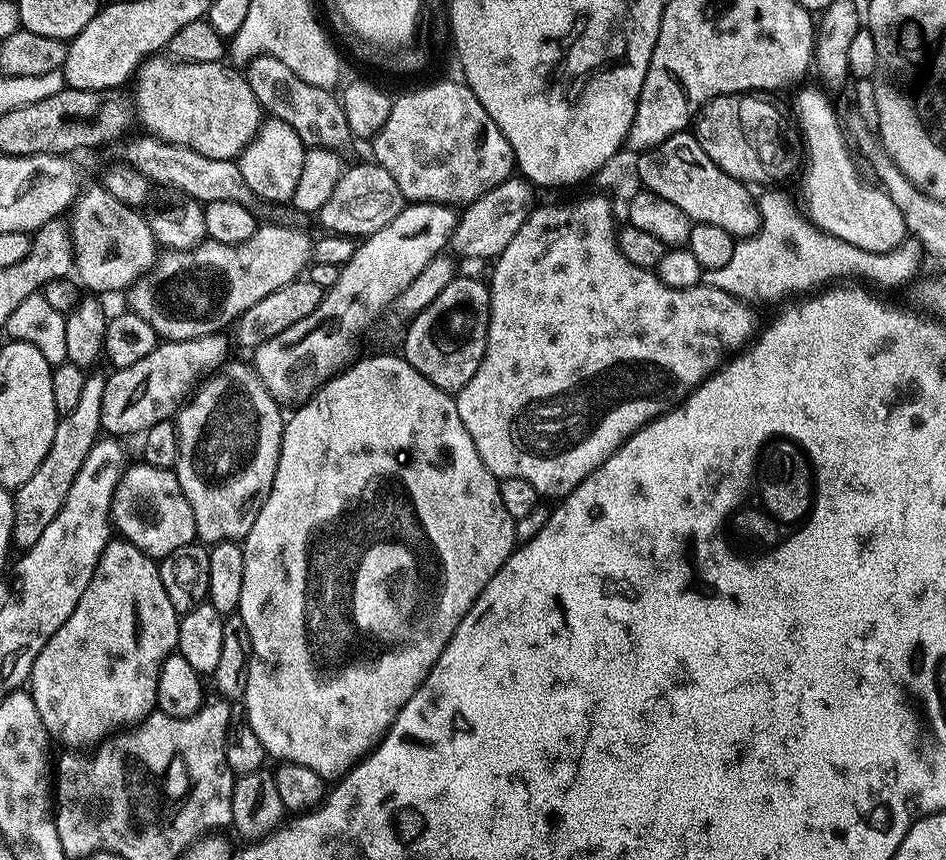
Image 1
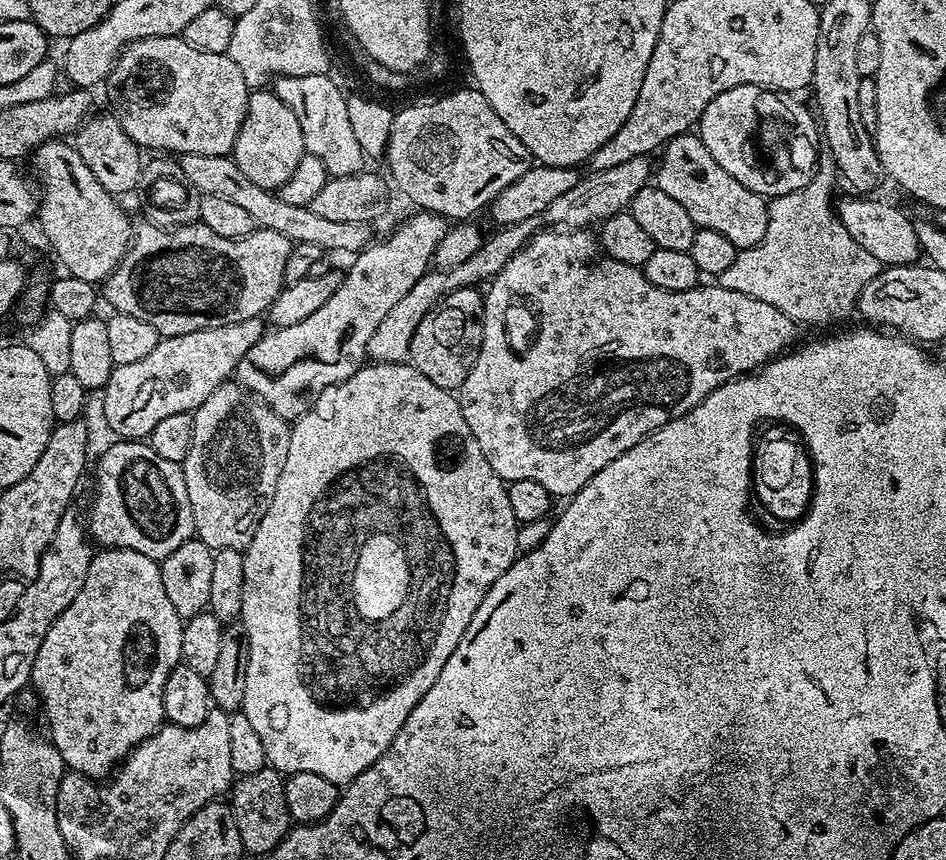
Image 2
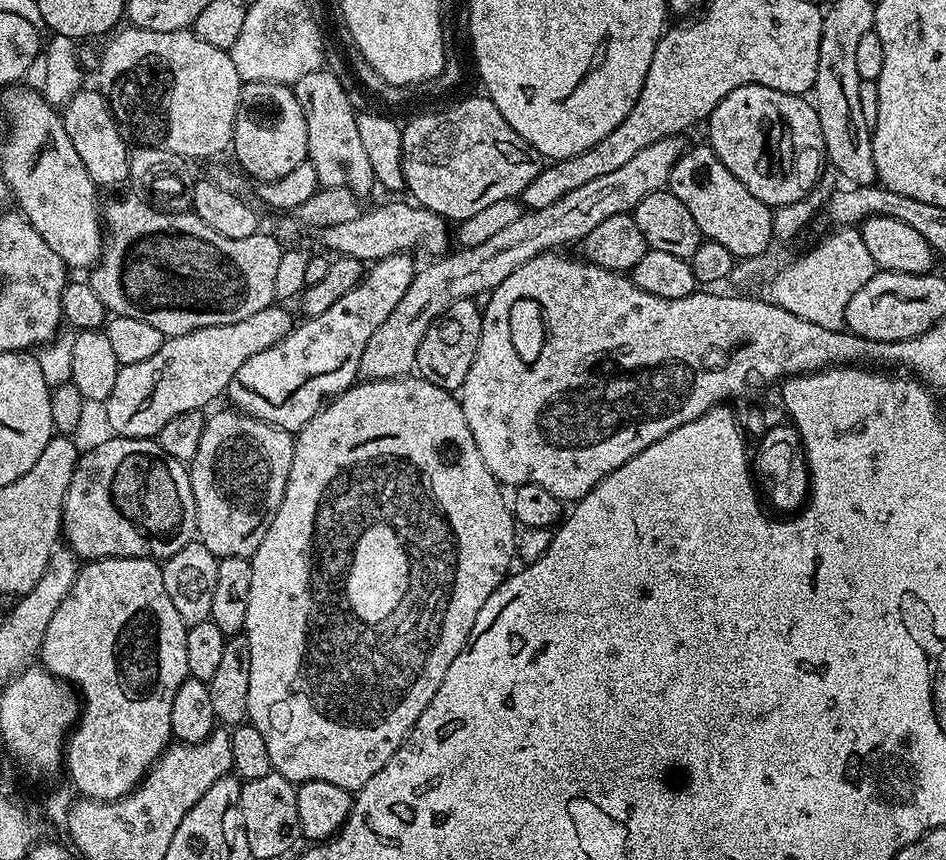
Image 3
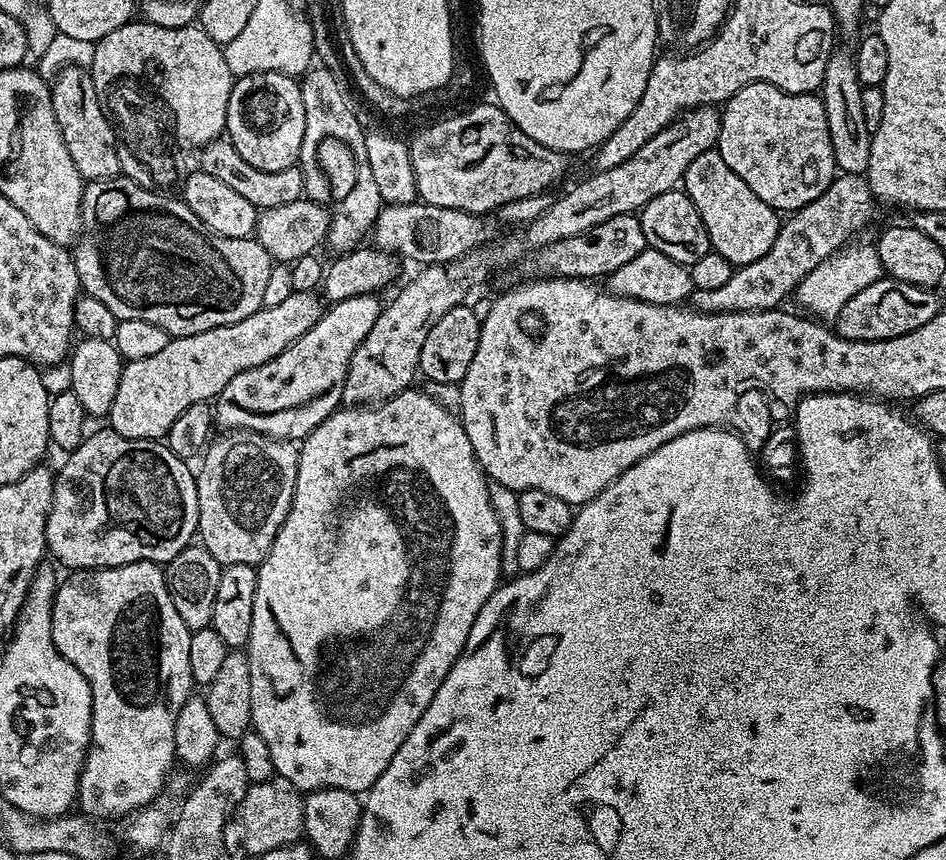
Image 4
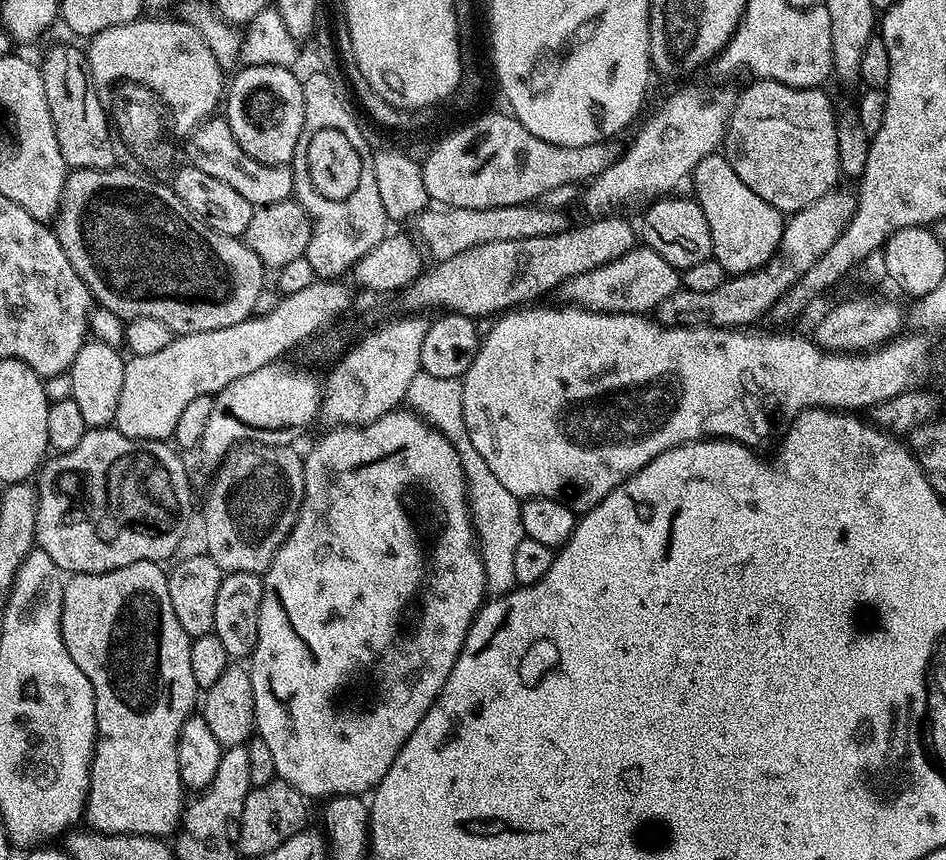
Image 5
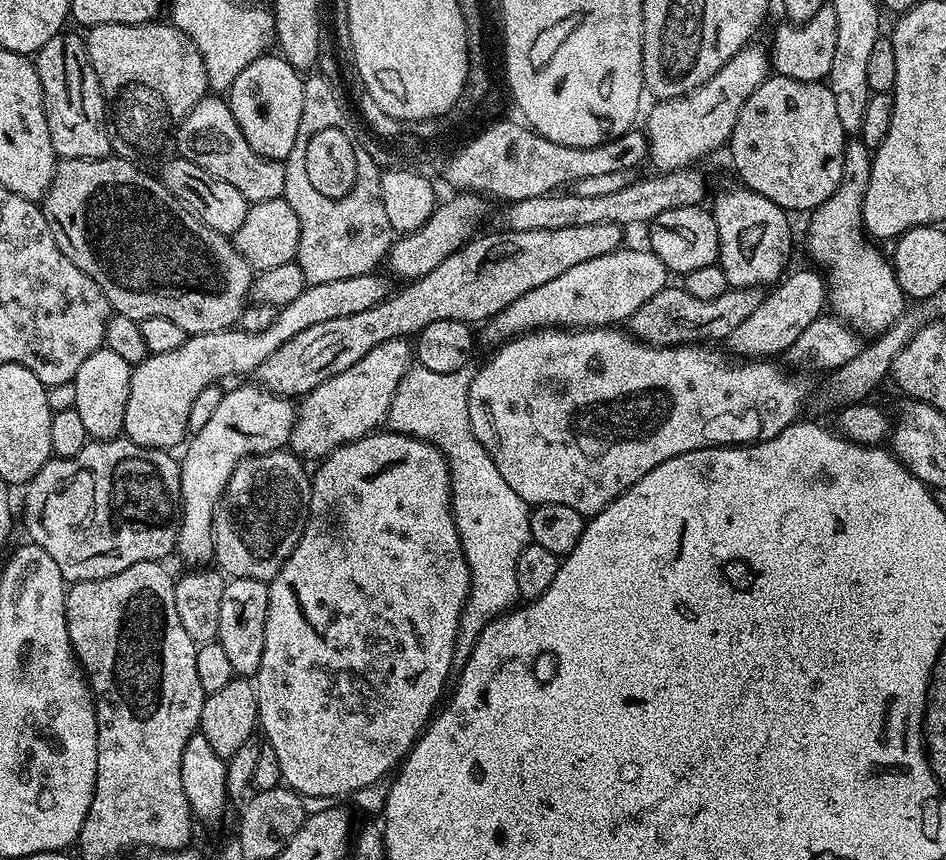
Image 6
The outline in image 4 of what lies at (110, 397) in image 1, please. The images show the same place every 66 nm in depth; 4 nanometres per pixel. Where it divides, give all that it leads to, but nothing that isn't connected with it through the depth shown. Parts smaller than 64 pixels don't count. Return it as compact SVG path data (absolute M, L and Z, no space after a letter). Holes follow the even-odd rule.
M293 291L278 306L260 308L250 318L242 318L242 322L193 336L177 336L169 339L159 354L127 361L118 382L118 394L114 394L114 406L106 417L107 423L112 423L111 431L131 440L163 441L170 426L174 426L174 418L186 406L211 401L242 370L278 358L282 350L298 342L320 320L324 311L325 305L315 291Z

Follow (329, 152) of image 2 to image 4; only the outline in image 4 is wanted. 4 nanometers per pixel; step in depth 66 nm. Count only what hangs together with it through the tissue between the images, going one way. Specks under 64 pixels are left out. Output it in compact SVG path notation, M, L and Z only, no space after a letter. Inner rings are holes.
M321 66L310 67L303 74L299 86L302 106L306 110L306 134L302 138L300 158L306 158L306 148L310 148L310 176L312 176L312 182L310 182L310 178L307 178L306 164L298 165L304 179L304 196L315 200L318 204L331 206L330 211L334 218L328 227L327 247L332 247L333 253L336 254L351 252L363 241L360 240L363 236L367 237L371 233L382 207L378 186L370 170L370 158L366 158L366 142L364 141L366 132L360 128L353 111L346 106L348 96L343 88L345 85L336 80L330 70ZM331 140L345 148L343 151L354 164L354 183L346 186L346 194L342 198L330 198L334 180L328 177L328 172L324 169L324 147ZM358 158L362 166L358 166Z

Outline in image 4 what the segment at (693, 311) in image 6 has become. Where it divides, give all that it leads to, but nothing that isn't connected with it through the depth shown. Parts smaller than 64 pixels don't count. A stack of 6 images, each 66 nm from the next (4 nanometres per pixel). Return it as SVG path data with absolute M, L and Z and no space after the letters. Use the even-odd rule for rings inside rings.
M845 172L837 175L814 202L791 213L781 223L774 238L774 246L758 262L739 265L732 277L718 286L718 290L695 290L690 304L697 312L771 312L779 309L784 299L826 258L849 243L871 220L878 209L878 201L870 190L867 175Z

